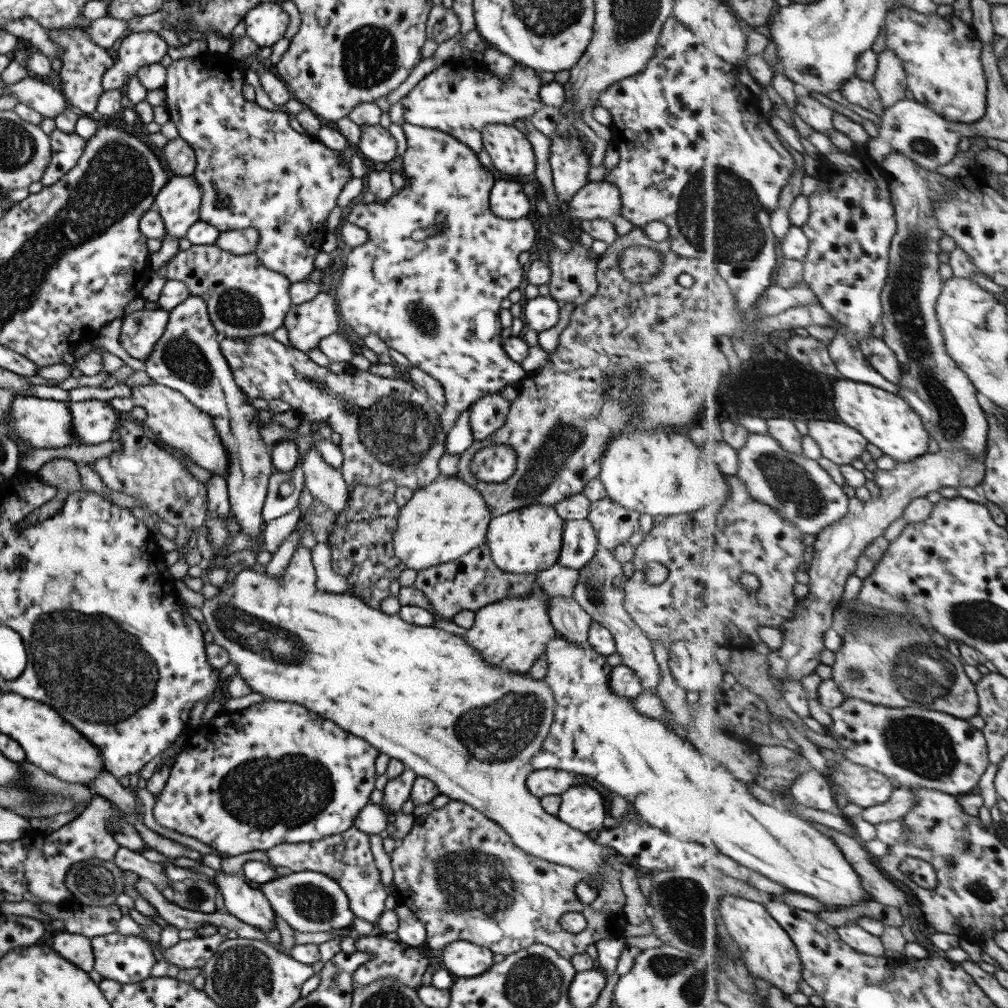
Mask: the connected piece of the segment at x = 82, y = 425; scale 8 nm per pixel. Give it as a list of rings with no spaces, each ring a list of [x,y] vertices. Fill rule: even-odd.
[[[107,401],[69,402],[72,425],[78,445],[100,444],[118,433],[119,413]]]

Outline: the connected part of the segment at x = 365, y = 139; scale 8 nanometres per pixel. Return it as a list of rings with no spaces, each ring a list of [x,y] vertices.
[[[380,123],[368,126],[362,125],[362,136],[358,141],[358,148],[366,158],[374,162],[389,163],[396,154],[396,139],[388,129]]]

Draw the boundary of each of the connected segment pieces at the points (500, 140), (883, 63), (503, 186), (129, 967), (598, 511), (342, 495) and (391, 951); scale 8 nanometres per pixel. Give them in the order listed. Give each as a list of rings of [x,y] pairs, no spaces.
[[[490,124],[482,129],[482,140],[493,166],[504,174],[528,176],[536,170],[532,144],[520,130],[509,124]]]
[[[890,46],[880,53],[880,68],[874,81],[886,108],[897,105],[908,96],[909,72],[902,57]]]
[[[498,179],[491,188],[489,206],[500,219],[518,220],[532,213],[534,200],[524,194],[518,180]]]
[[[121,933],[104,934],[90,939],[94,970],[104,979],[122,984],[136,984],[151,977],[150,970],[157,960],[151,957],[144,938]]]
[[[606,497],[591,502],[587,519],[592,523],[599,544],[614,549],[628,542],[630,536],[639,530],[640,515]]]
[[[314,446],[310,447],[304,455],[302,471],[305,486],[310,490],[313,498],[324,502],[328,509],[336,513],[336,516],[342,513],[350,497],[351,486],[344,481],[340,470],[324,461],[324,457]]]
[[[378,932],[365,936],[356,936],[355,945],[357,951],[376,953],[377,956],[370,961],[362,963],[360,970],[354,972],[354,976],[352,976],[352,992],[372,982],[376,982],[376,979],[382,979],[382,977],[398,979],[398,983],[402,983],[414,989],[418,989],[422,986],[422,976],[424,976],[424,972],[430,962],[419,949],[406,946],[406,944],[399,942],[395,937],[383,935]]]

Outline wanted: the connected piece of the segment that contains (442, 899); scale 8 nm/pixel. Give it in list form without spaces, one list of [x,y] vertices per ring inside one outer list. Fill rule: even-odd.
[[[451,800],[444,806],[444,808],[433,810],[421,824],[414,824],[408,834],[402,838],[402,841],[392,852],[391,867],[394,871],[393,882],[396,884],[396,890],[398,892],[397,904],[408,906],[408,908],[410,908],[410,910],[412,910],[412,912],[414,912],[420,919],[420,922],[426,929],[426,944],[430,949],[443,950],[445,946],[452,941],[467,940],[472,944],[478,944],[478,946],[489,949],[493,954],[508,956],[514,954],[514,952],[519,952],[524,948],[528,948],[530,945],[538,943],[554,948],[554,951],[558,952],[560,956],[569,960],[574,954],[586,953],[588,946],[590,946],[590,944],[596,944],[600,939],[617,939],[625,937],[628,921],[623,910],[625,906],[625,894],[620,882],[622,871],[615,870],[612,867],[609,858],[605,857],[604,864],[602,864],[606,874],[604,874],[602,886],[596,884],[596,887],[598,887],[598,896],[596,897],[596,900],[593,900],[590,904],[584,904],[579,895],[580,882],[582,882],[582,879],[586,879],[586,874],[584,874],[584,872],[572,870],[572,868],[562,866],[562,864],[546,862],[546,860],[542,860],[542,858],[536,858],[536,856],[532,856],[531,854],[528,854],[528,852],[520,850],[500,825],[489,820],[484,814],[481,814],[478,810],[472,808],[472,806],[463,804],[463,802],[460,801]],[[566,912],[580,912],[580,914],[583,914],[587,921],[587,927],[578,933],[570,933],[565,929],[562,929],[562,927],[560,927],[560,917],[562,914],[566,914]]]

